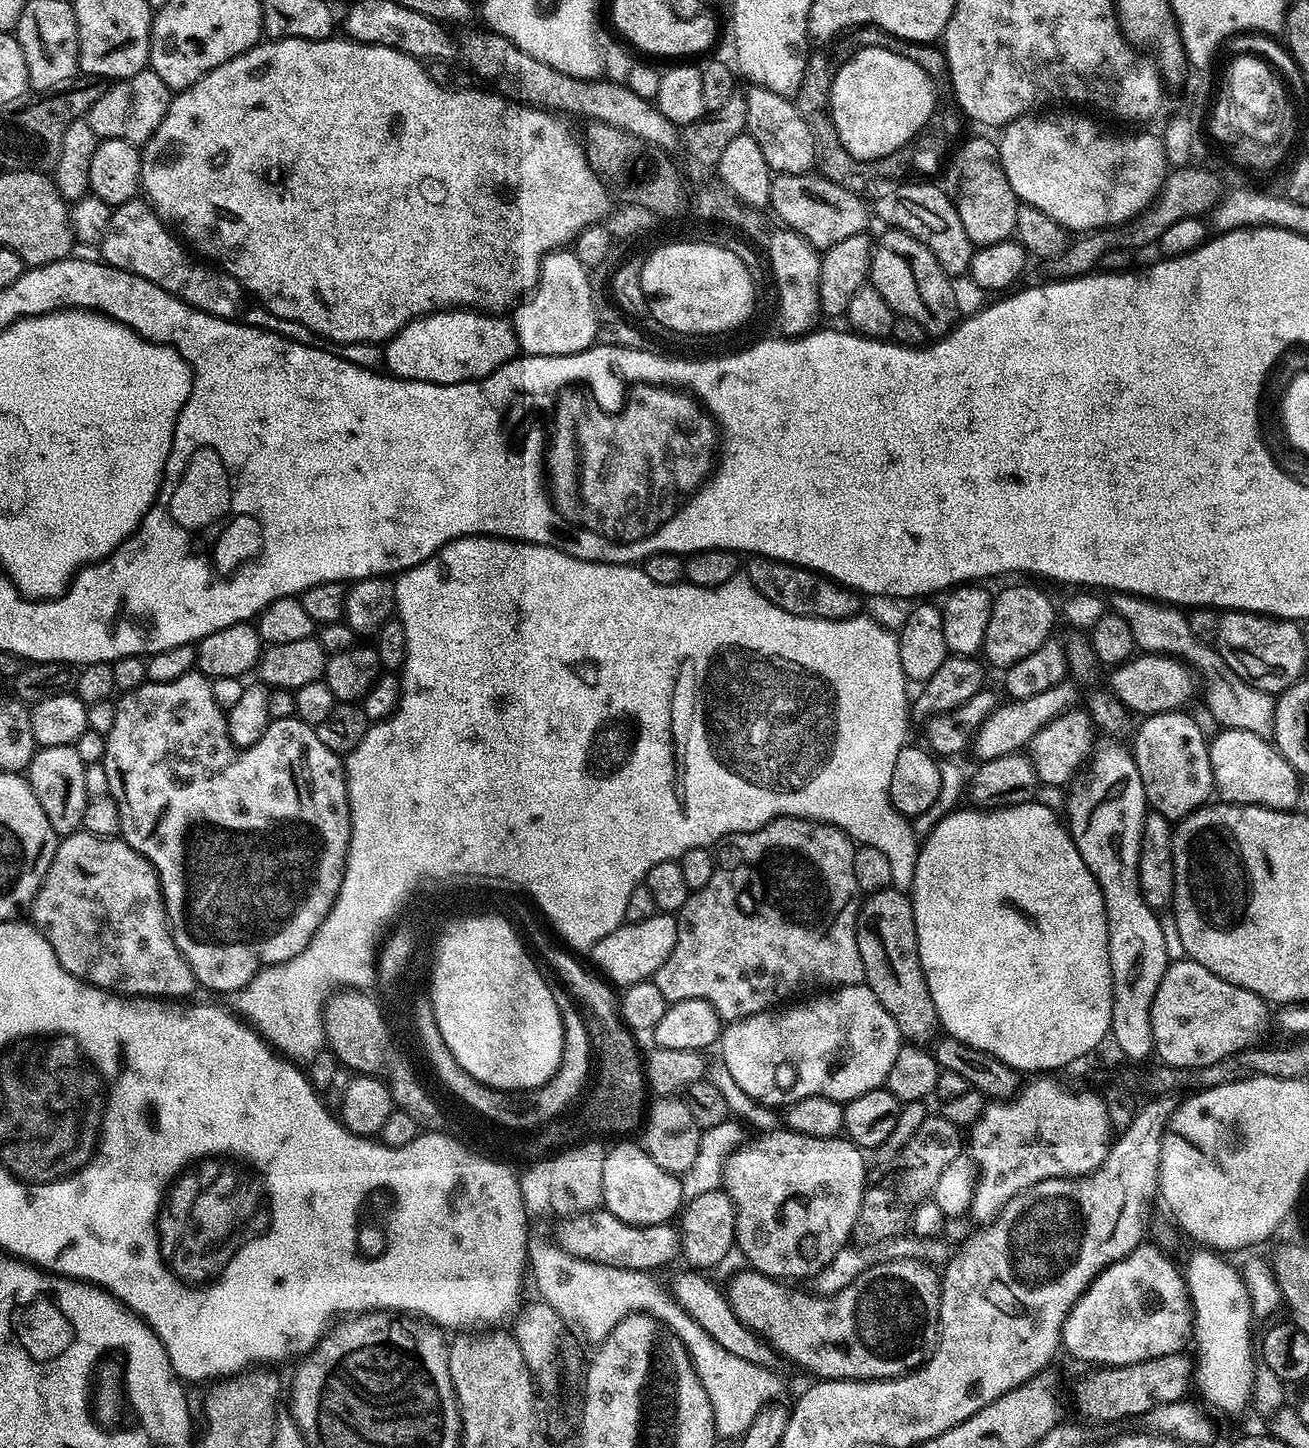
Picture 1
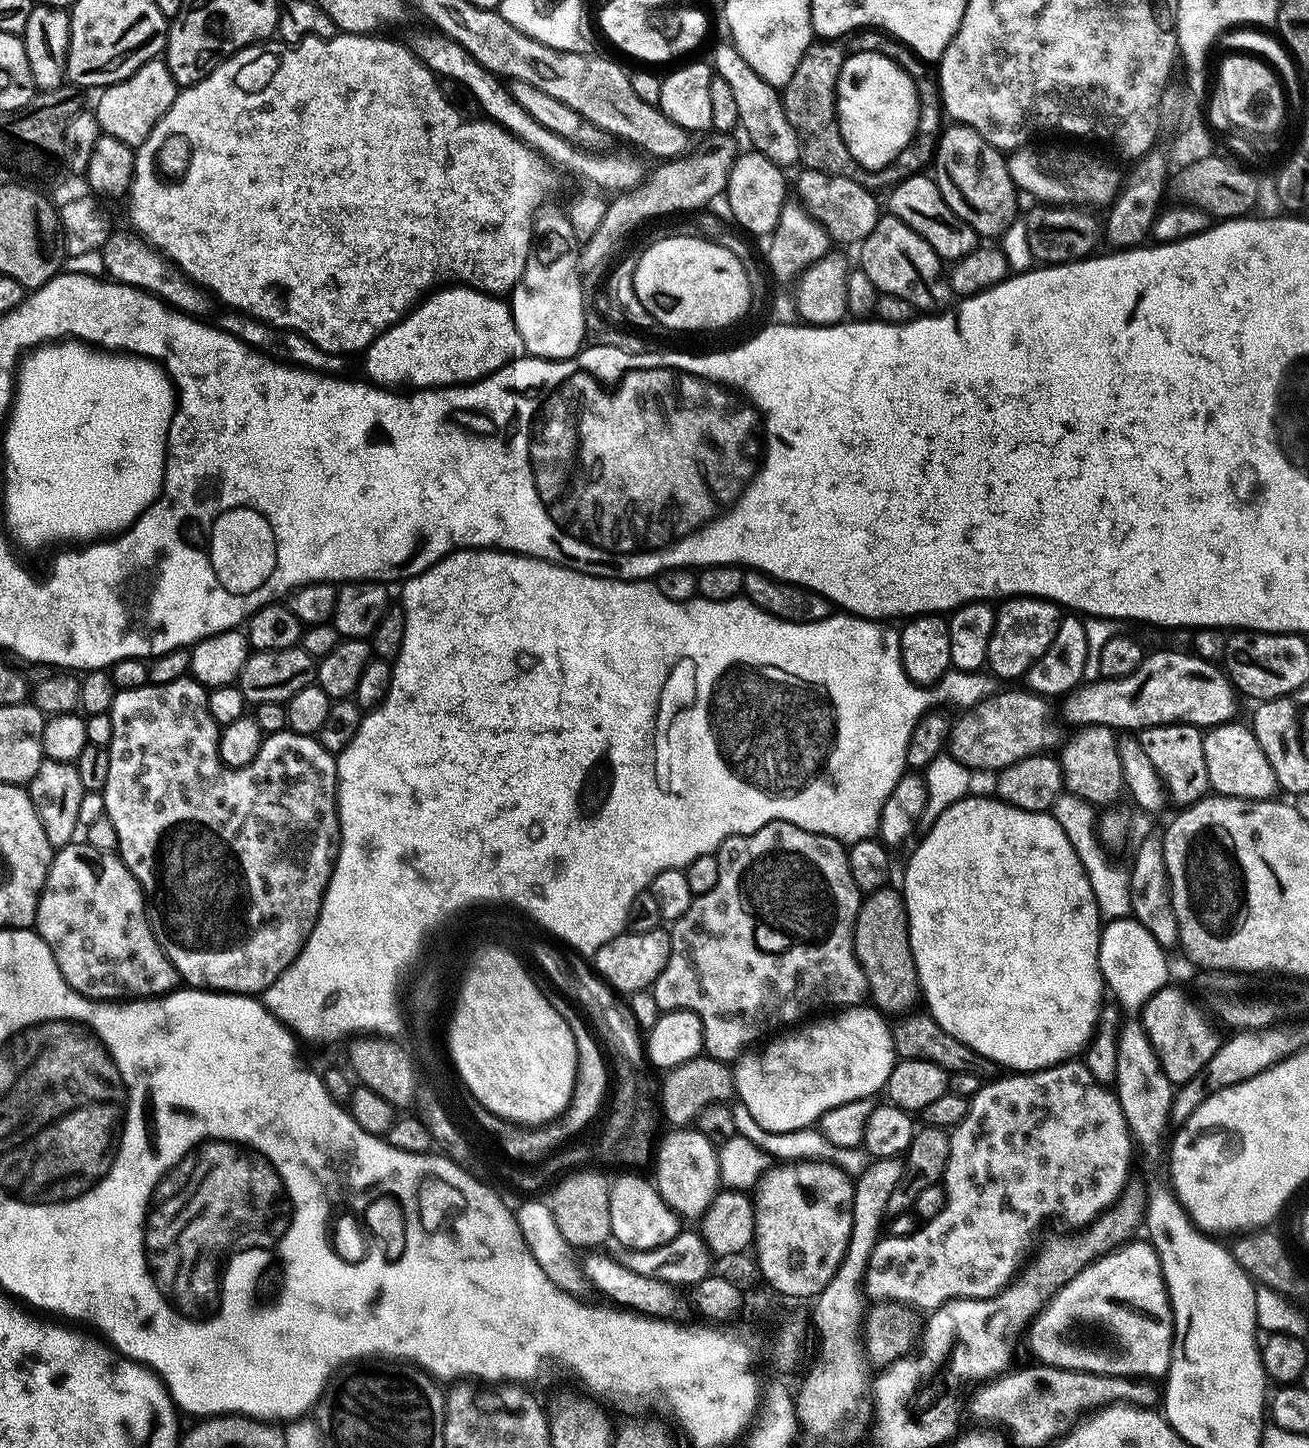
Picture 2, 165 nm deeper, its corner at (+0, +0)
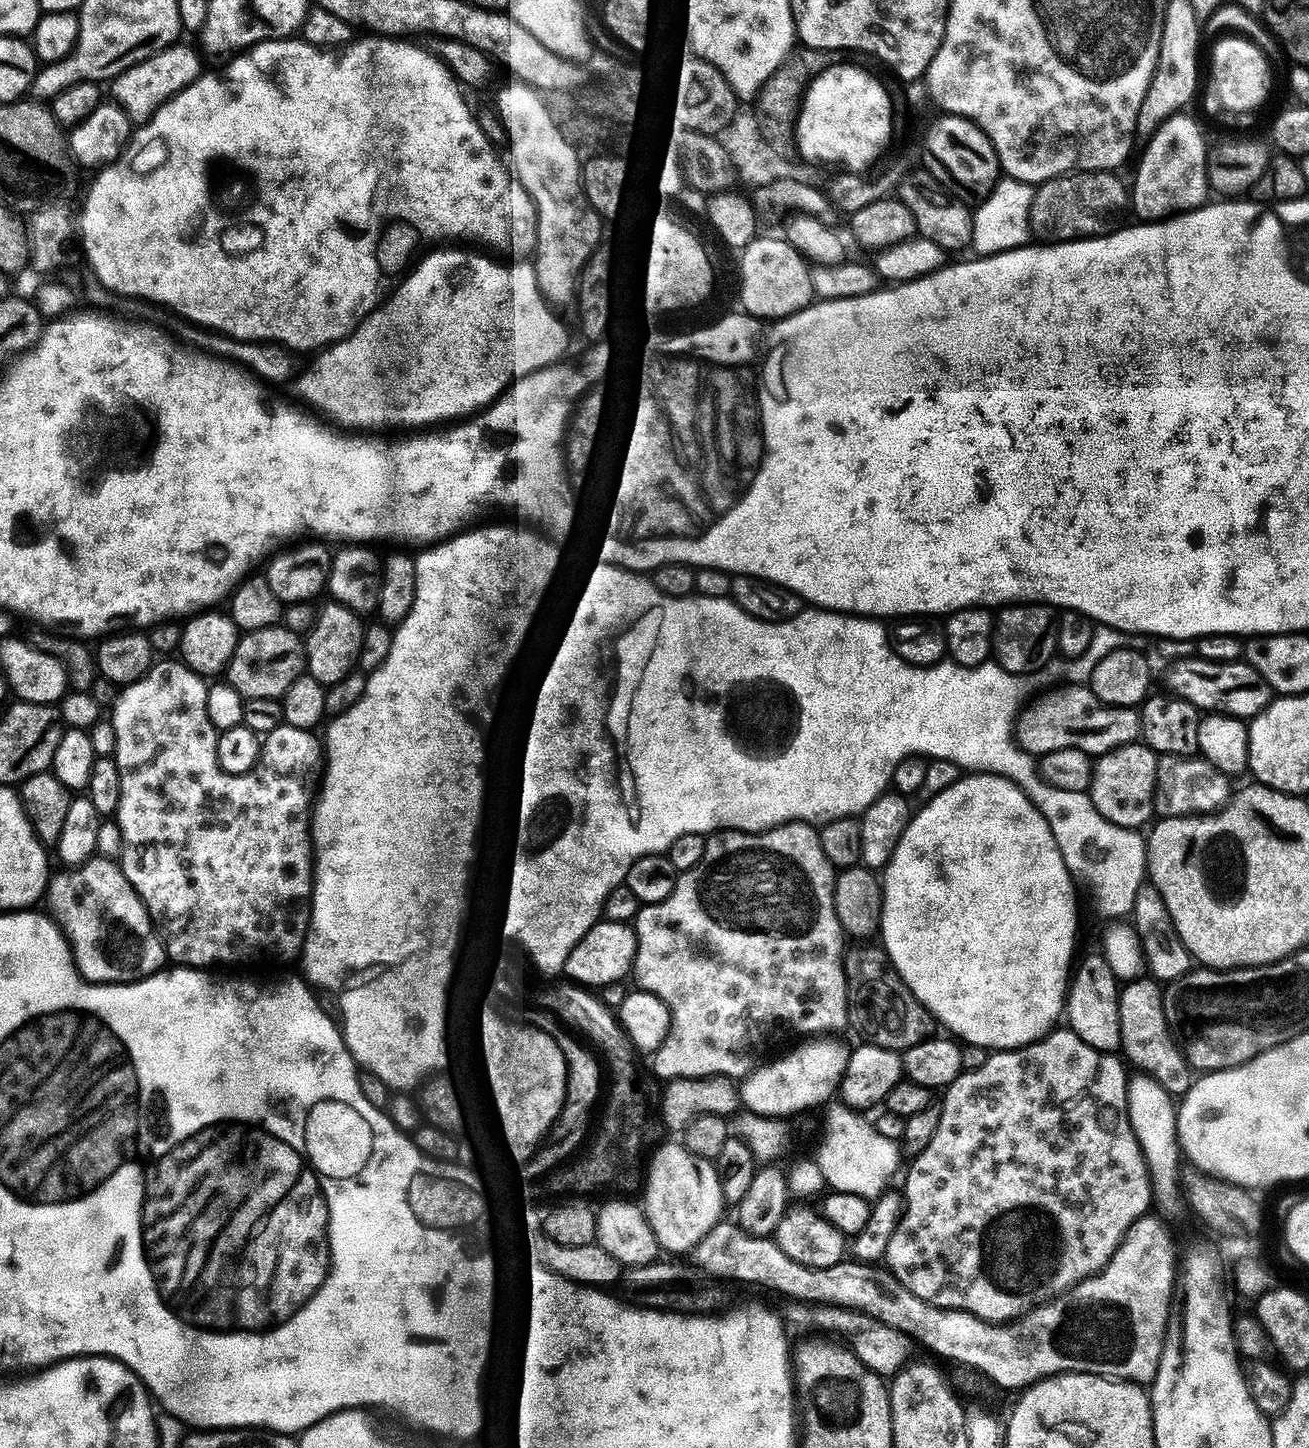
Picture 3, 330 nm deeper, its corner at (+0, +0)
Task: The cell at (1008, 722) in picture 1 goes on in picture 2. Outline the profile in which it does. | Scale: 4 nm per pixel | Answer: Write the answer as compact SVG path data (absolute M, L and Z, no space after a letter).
M1191 651L1156 652L1145 655L1140 665L1128 676L1116 679L1096 678L1093 684L1081 683L1063 699L1064 714L1072 724L1087 726L1101 724L1113 730L1120 728L1153 728L1159 724L1194 724L1207 730L1217 724L1227 724L1236 712L1238 689L1232 683L1227 671L1219 663L1204 660Z

